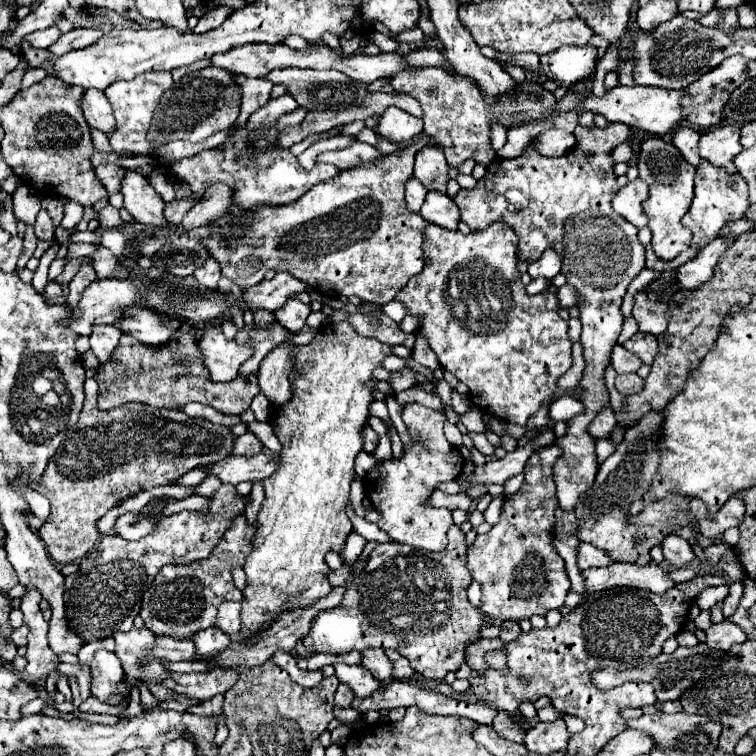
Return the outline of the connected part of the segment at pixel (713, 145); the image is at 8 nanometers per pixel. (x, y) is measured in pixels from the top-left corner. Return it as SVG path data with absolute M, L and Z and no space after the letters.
M724 124L704 132L700 136L698 150L700 150L700 158L708 160L710 164L724 168L726 172L736 172L734 156L742 150L740 128Z

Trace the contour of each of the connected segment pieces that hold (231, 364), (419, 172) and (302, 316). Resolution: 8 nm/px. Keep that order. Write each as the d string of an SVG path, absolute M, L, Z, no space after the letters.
M206 326L200 340L204 366L212 382L230 382L238 376L238 368L252 356L250 346L240 346L236 340L226 340L220 328Z
M426 146L416 154L414 178L420 180L426 190L436 190L442 194L446 192L448 164L444 154L440 152L440 146Z
M292 298L288 300L288 304L284 304L284 308L280 308L280 312L276 314L276 320L288 330L288 332L300 332L306 326L306 318L310 316L310 306Z

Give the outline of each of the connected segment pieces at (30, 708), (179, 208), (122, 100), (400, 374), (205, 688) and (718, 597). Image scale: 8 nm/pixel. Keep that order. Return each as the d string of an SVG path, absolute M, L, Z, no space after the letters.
M38 697L31 700L24 706L22 706L20 709L20 713L22 716L36 714L36 713L41 712L44 706L45 706L45 701L42 698Z
M190 196L190 200L172 200L166 204L164 208L164 214L166 218L172 222L172 224L178 224L182 222L182 218L186 216L186 212L200 200L200 196Z
M155 71L140 74L130 82L126 82L126 80L114 82L104 90L108 102L112 104L114 118L116 118L116 132L112 132L108 136L114 152L120 152L120 150L130 150L134 154L152 154L154 152L156 144L146 140L146 132L148 132L148 126L150 126L156 102L164 94L164 90L168 90L170 86L172 86L172 74Z
M402 368L398 372L392 372L388 382L390 382L390 388L394 390L394 394L398 394L398 392L410 388L416 382L416 372L410 370L410 368Z
M212 670L212 672L190 672L190 674L178 674L178 672L166 672L162 686L196 698L196 700L208 700L220 692L230 690L240 672L236 670Z
M716 586L716 588L706 588L700 592L700 596L696 598L696 604L700 606L700 610L710 610L714 604L722 602L728 596L728 586Z

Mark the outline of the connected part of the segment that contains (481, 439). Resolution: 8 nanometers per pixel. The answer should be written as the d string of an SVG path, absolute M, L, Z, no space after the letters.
M470 434L470 438L474 440L476 448L484 454L484 456L494 456L494 446L488 442L488 438L484 434Z

